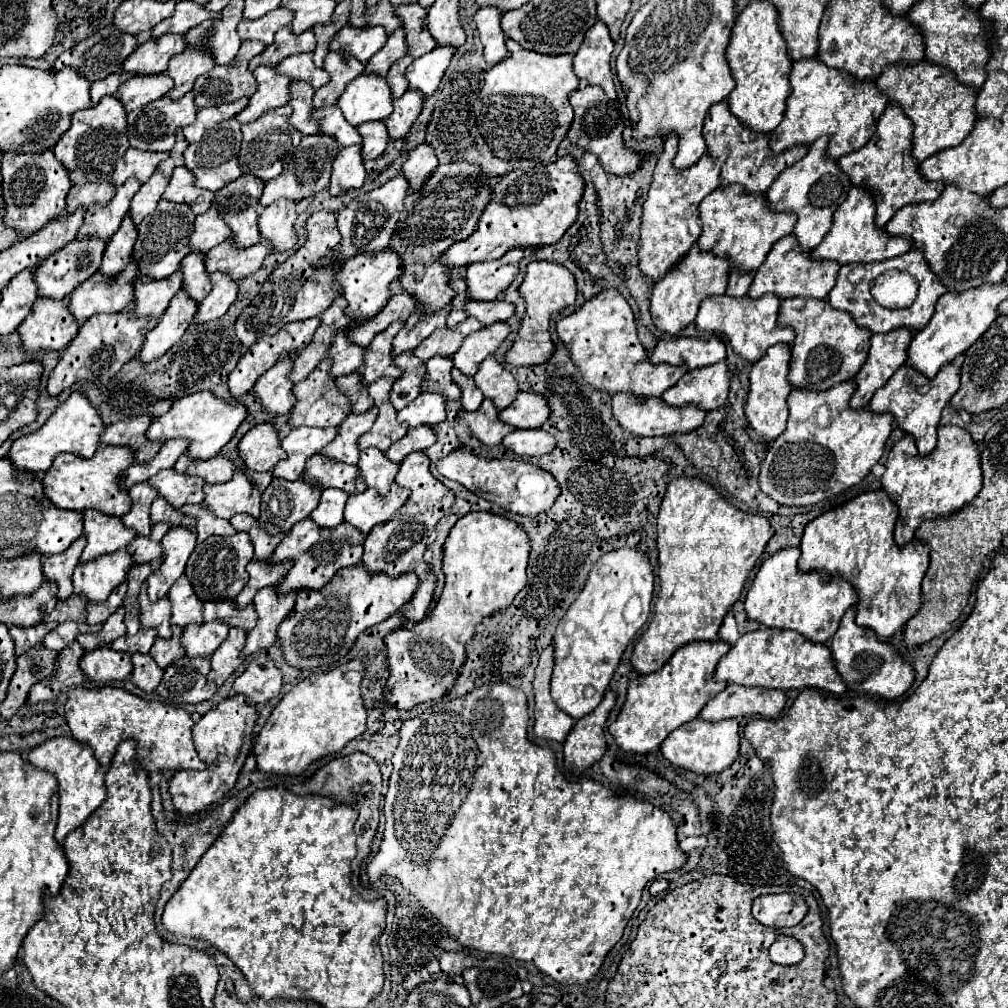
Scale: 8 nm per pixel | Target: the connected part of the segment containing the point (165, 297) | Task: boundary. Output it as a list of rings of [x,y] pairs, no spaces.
[[[177,271],[165,279],[139,277],[135,281],[135,309],[133,309],[133,313],[137,317],[151,315],[151,317],[159,319],[179,289],[183,289],[181,271]]]

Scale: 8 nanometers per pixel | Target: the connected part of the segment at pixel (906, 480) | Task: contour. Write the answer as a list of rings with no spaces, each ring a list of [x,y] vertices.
[[[941,425],[937,429],[937,447],[925,457],[917,457],[915,439],[911,435],[901,437],[887,455],[885,473],[881,477],[885,493],[899,507],[895,523],[895,543],[905,545],[915,537],[917,525],[925,519],[947,517],[953,511],[963,509],[981,491],[981,463],[975,441],[969,431],[957,425]]]

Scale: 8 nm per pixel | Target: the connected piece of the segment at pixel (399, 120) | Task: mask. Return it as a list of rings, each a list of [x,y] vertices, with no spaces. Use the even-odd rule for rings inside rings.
[[[409,89],[405,91],[403,97],[399,97],[397,101],[393,101],[393,113],[389,119],[385,119],[387,131],[391,139],[399,139],[405,137],[413,125],[413,121],[417,119],[417,115],[423,109],[423,93]]]

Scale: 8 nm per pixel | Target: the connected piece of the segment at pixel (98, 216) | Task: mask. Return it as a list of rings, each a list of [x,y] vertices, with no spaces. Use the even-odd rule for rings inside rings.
[[[129,177],[121,187],[117,187],[115,197],[107,205],[89,205],[85,213],[85,221],[77,233],[77,239],[83,237],[109,239],[119,229],[123,217],[129,211],[131,199],[139,187],[141,183],[135,177]]]

